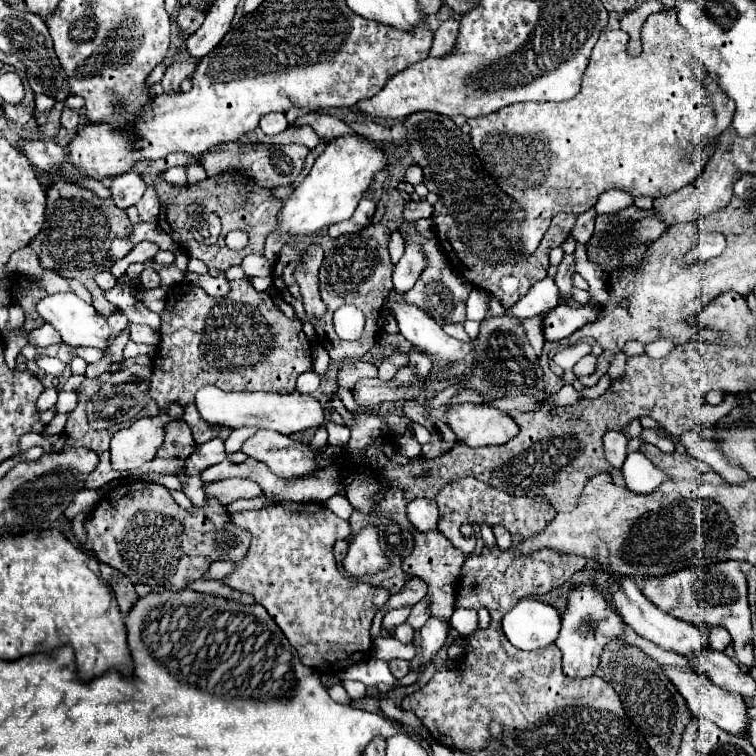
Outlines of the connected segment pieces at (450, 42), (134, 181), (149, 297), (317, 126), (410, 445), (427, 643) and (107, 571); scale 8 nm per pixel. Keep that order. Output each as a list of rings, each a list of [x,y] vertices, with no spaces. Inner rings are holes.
[[[447,19],[439,25],[439,29],[433,35],[433,47],[429,51],[429,55],[433,57],[443,57],[447,53],[453,51],[455,41],[459,35],[459,21],[457,19]]]
[[[129,171],[113,177],[111,195],[119,209],[127,209],[129,205],[135,205],[143,197],[143,193],[145,193],[145,183],[137,173]]]
[[[147,289],[142,302],[149,311],[161,315],[163,309],[165,309],[165,291],[163,289]]]
[[[307,113],[295,121],[295,127],[299,127],[299,125],[311,125],[319,137],[329,139],[329,141],[333,141],[335,137],[341,137],[341,135],[355,135],[353,129],[349,129],[347,125],[343,125],[341,119],[335,119],[331,115]]]
[[[403,435],[397,439],[397,451],[407,457],[419,457],[421,455],[421,443],[413,435]]]
[[[431,617],[421,629],[419,629],[419,643],[417,643],[417,661],[419,665],[429,663],[437,651],[443,647],[445,639],[447,639],[447,631],[449,631],[449,621],[441,621]]]
[[[101,563],[99,569],[101,569],[103,579],[105,579],[105,581],[109,583],[109,587],[113,589],[113,593],[115,593],[115,597],[117,597],[117,603],[119,603],[119,609],[121,609],[123,617],[127,617],[129,611],[133,609],[133,605],[135,605],[137,599],[139,599],[139,595],[135,593],[133,583],[131,583],[121,571],[117,571],[117,569],[113,569],[113,567],[105,565],[105,563]]]

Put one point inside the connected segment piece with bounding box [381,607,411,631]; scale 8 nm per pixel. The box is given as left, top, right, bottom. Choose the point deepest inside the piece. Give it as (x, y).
(397, 616)

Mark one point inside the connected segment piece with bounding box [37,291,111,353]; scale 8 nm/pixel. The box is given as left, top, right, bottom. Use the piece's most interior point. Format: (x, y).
(78, 323)

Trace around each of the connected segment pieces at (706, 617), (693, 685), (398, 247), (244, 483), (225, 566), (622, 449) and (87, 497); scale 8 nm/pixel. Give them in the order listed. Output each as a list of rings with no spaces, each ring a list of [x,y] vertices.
[[[737,561],[717,563],[709,569],[703,569],[705,577],[701,579],[699,569],[683,569],[665,577],[647,577],[643,585],[643,595],[655,605],[661,607],[665,613],[695,623],[695,625],[721,625],[725,627],[735,643],[735,655],[739,665],[745,669],[755,667],[753,659],[753,631],[751,631],[751,611],[747,603],[747,581],[743,571],[739,569]]]
[[[663,667],[665,675],[671,679],[671,683],[679,689],[679,693],[685,697],[689,709],[697,715],[697,717],[705,717],[709,721],[713,721],[717,727],[721,727],[725,733],[733,733],[735,737],[743,737],[745,739],[745,729],[749,729],[749,721],[751,717],[747,715],[747,705],[743,701],[743,697],[729,693],[713,683],[709,683],[709,679],[697,671],[681,671],[677,667]]]
[[[393,231],[393,233],[391,233],[389,253],[391,253],[391,261],[395,261],[395,263],[403,257],[403,237],[399,235],[399,231]]]
[[[223,479],[203,485],[207,497],[215,497],[221,505],[229,505],[237,499],[253,499],[261,495],[261,487],[249,479]]]
[[[213,561],[211,565],[209,565],[209,569],[207,569],[207,573],[203,575],[203,579],[221,579],[221,577],[225,577],[225,575],[229,575],[231,573],[231,561]]]
[[[609,431],[603,437],[605,443],[605,459],[611,463],[611,467],[621,469],[625,457],[627,457],[627,437],[617,431]]]
[[[81,491],[81,493],[73,499],[73,503],[65,509],[65,517],[67,517],[67,519],[73,519],[75,515],[91,509],[95,503],[97,503],[97,493],[95,493],[95,491]]]

